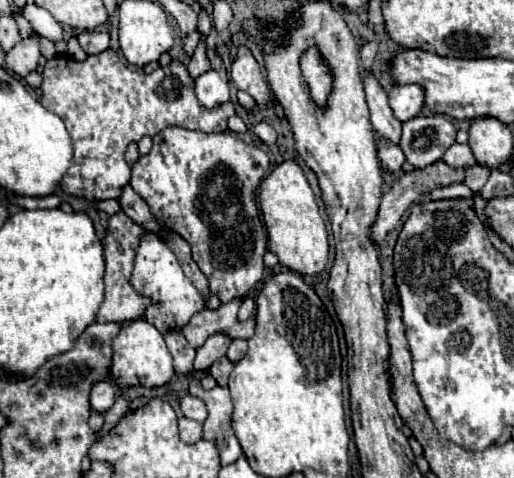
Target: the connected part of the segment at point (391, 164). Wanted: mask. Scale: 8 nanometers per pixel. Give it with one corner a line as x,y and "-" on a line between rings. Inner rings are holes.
378,137
376,151
378,151
378,159
380,159
380,165
382,165
382,171
394,173
394,171
402,169
406,159
404,159
404,153
402,153
402,149
398,145
390,145
390,141
386,141
384,137

